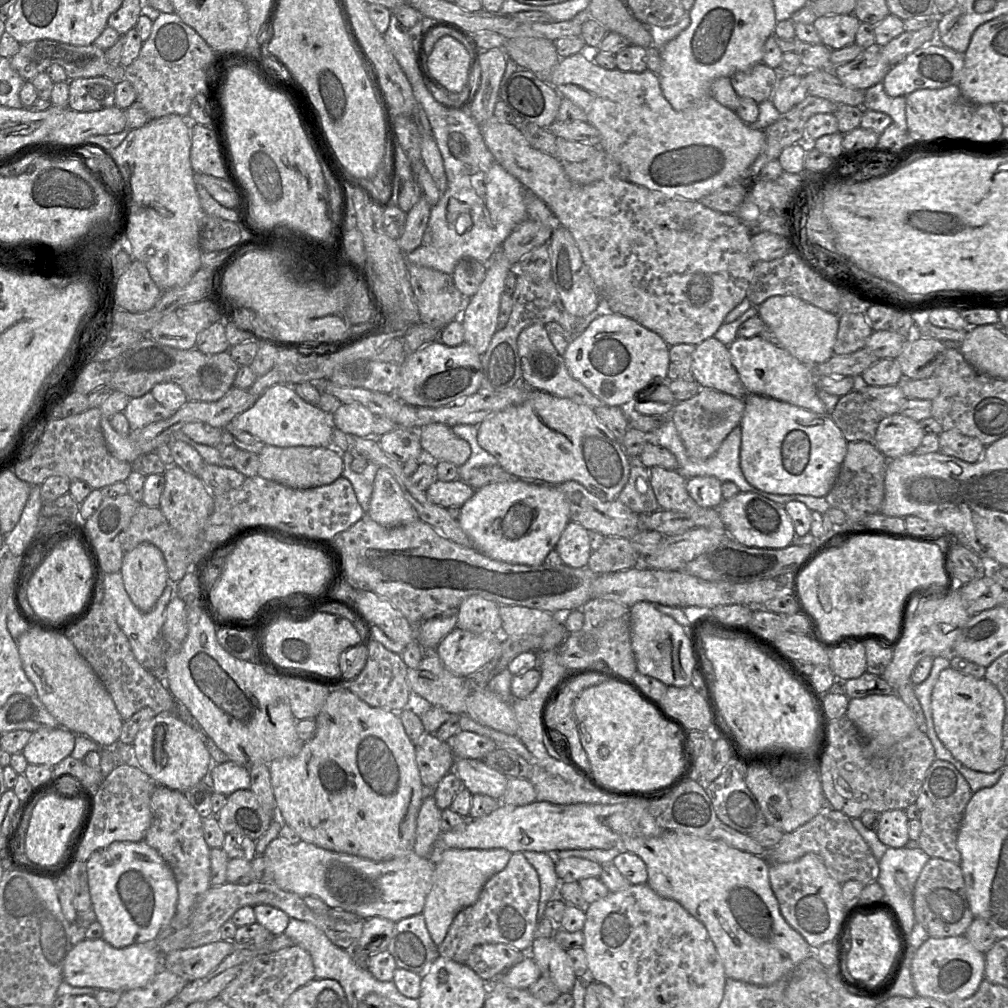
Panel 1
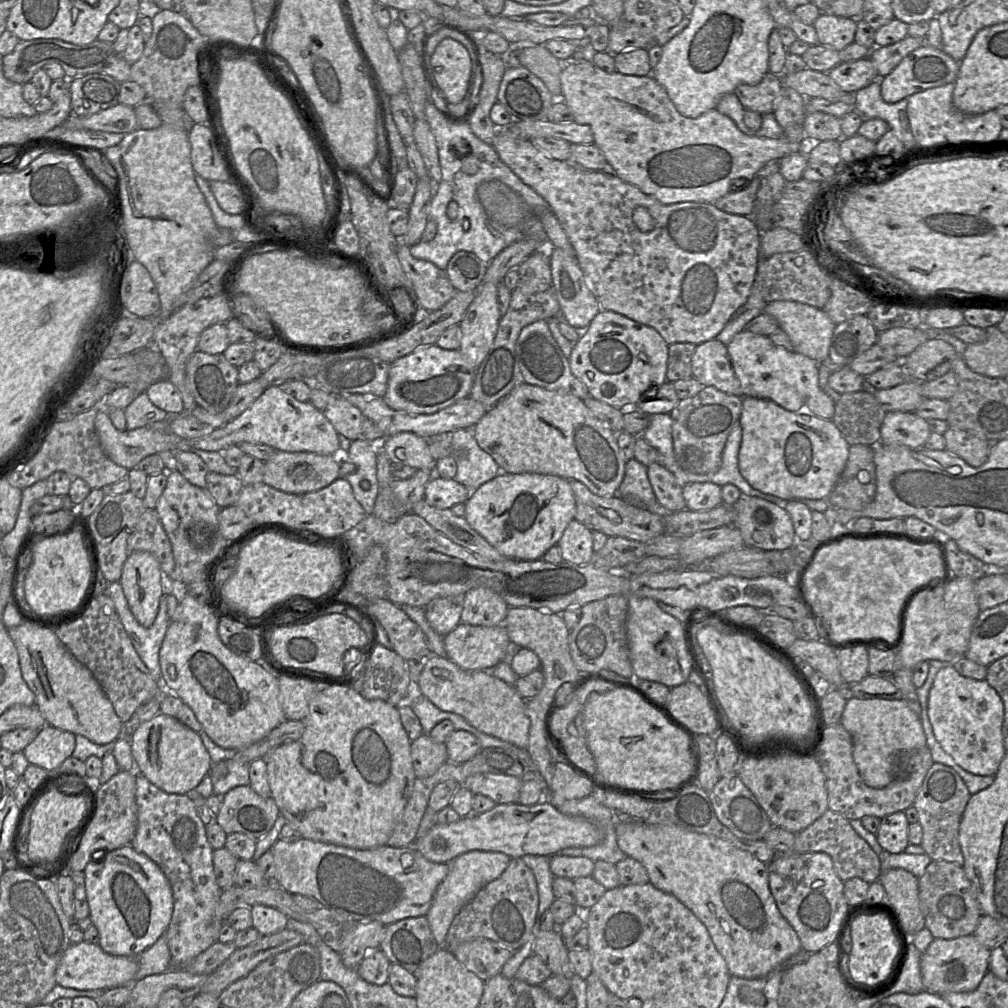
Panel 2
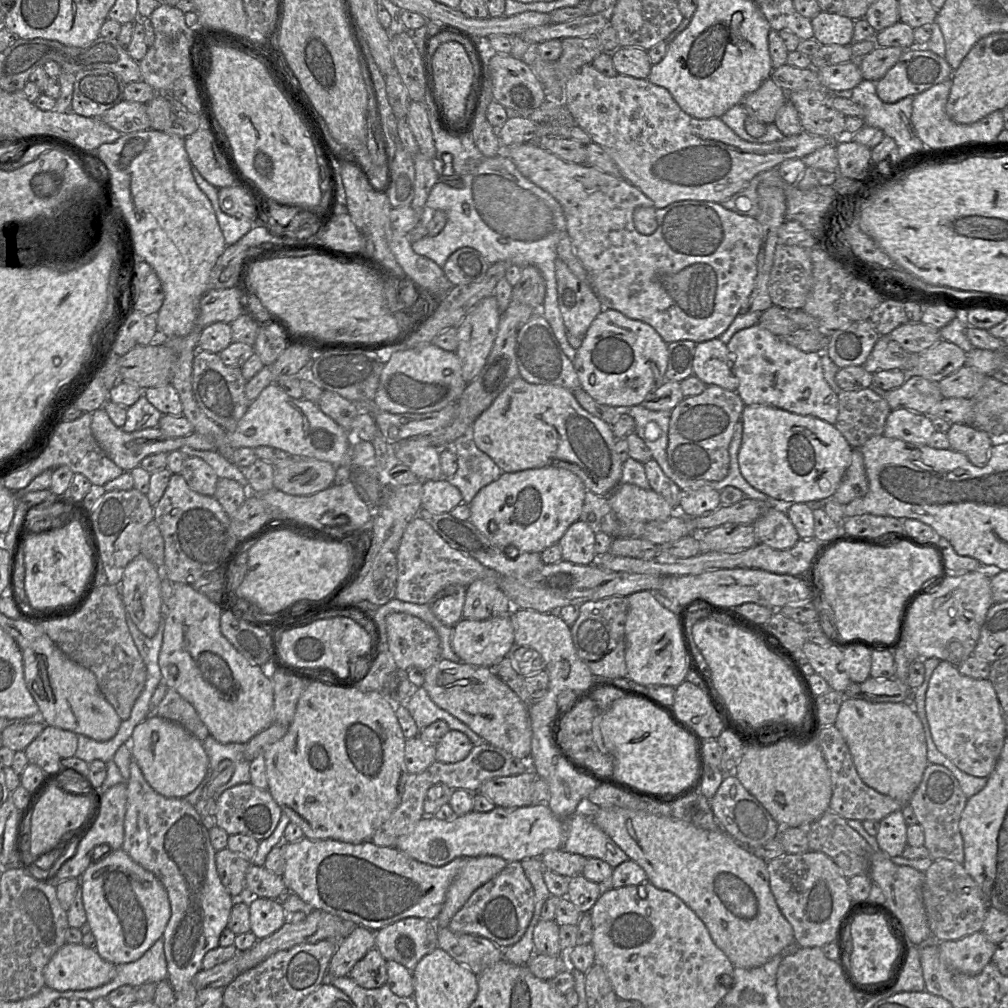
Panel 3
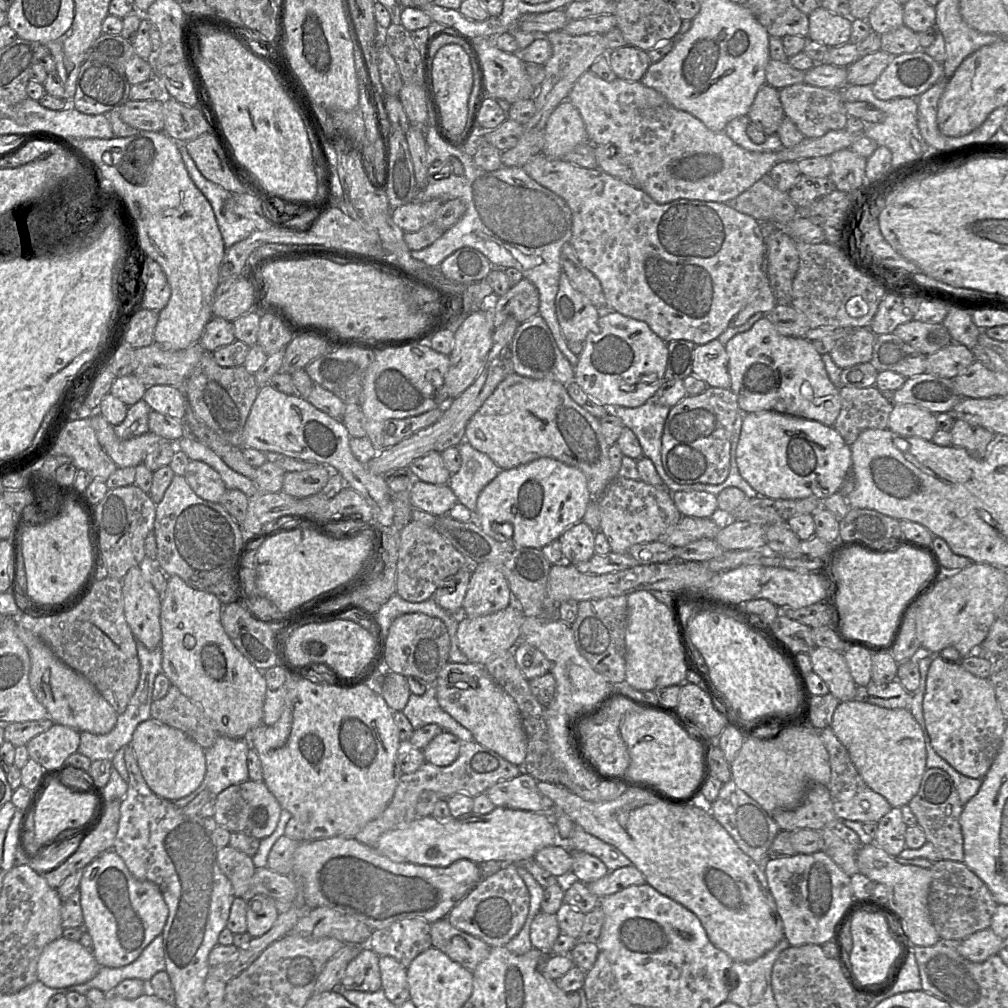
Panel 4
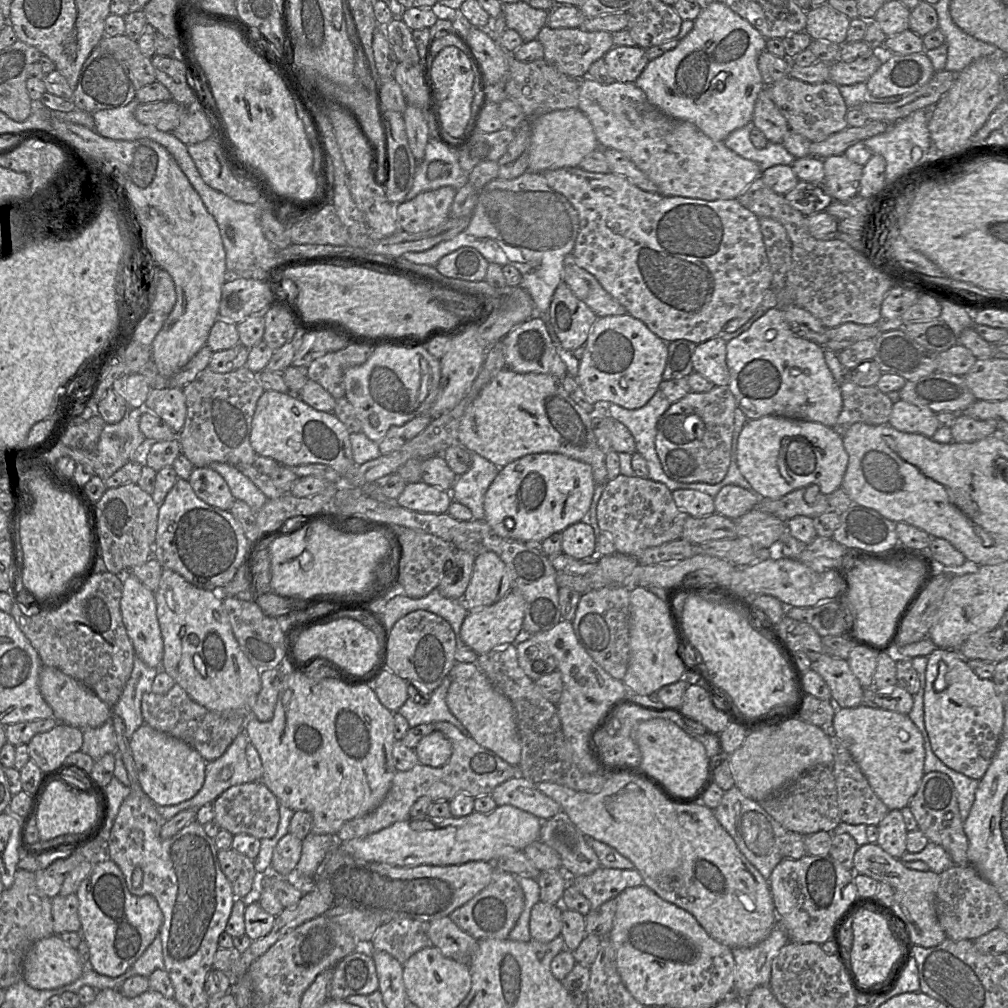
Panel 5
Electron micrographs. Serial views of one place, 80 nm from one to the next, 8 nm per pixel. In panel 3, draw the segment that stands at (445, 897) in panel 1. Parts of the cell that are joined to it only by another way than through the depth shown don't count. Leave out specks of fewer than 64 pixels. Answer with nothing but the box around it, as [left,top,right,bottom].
[434,856,507,927]

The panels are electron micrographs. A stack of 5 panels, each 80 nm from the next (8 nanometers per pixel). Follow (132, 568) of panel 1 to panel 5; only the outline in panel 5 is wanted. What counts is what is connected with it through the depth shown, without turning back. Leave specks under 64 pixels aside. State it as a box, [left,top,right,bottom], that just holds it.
[120,572,163,668]

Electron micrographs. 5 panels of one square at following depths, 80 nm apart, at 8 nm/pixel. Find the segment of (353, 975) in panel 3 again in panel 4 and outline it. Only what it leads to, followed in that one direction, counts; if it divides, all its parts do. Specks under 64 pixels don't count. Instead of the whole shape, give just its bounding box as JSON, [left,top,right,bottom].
[340,945,382,993]

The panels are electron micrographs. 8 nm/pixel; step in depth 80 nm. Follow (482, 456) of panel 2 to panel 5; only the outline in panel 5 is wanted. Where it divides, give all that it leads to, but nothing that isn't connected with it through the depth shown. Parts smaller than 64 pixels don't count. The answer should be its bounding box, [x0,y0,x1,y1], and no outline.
[451,453,500,520]

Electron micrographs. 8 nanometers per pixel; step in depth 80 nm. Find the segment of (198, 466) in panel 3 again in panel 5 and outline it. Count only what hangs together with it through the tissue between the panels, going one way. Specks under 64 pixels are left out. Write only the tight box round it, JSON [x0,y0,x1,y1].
[188,467,235,511]

